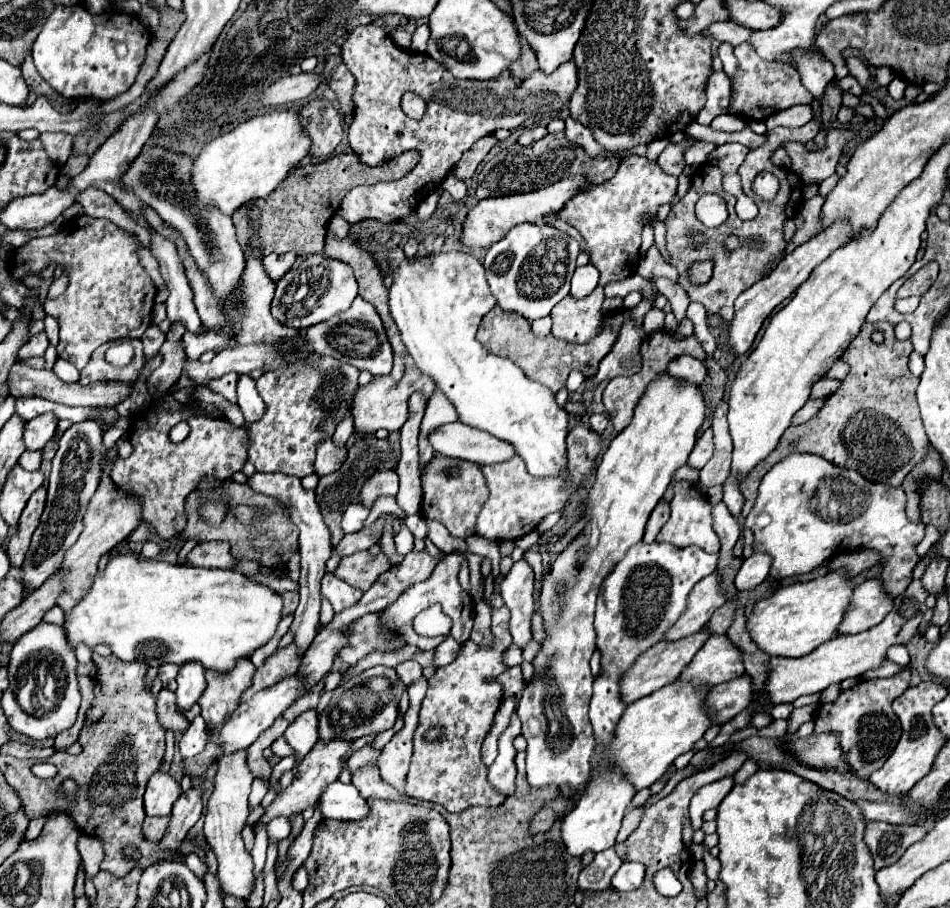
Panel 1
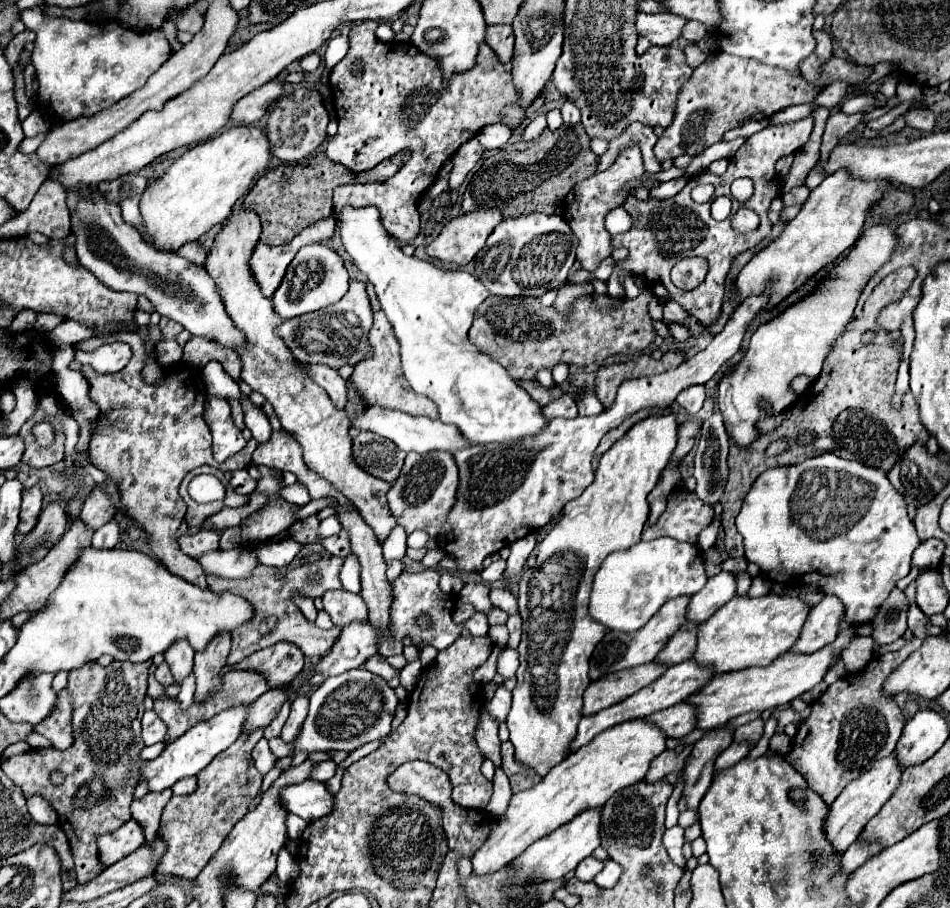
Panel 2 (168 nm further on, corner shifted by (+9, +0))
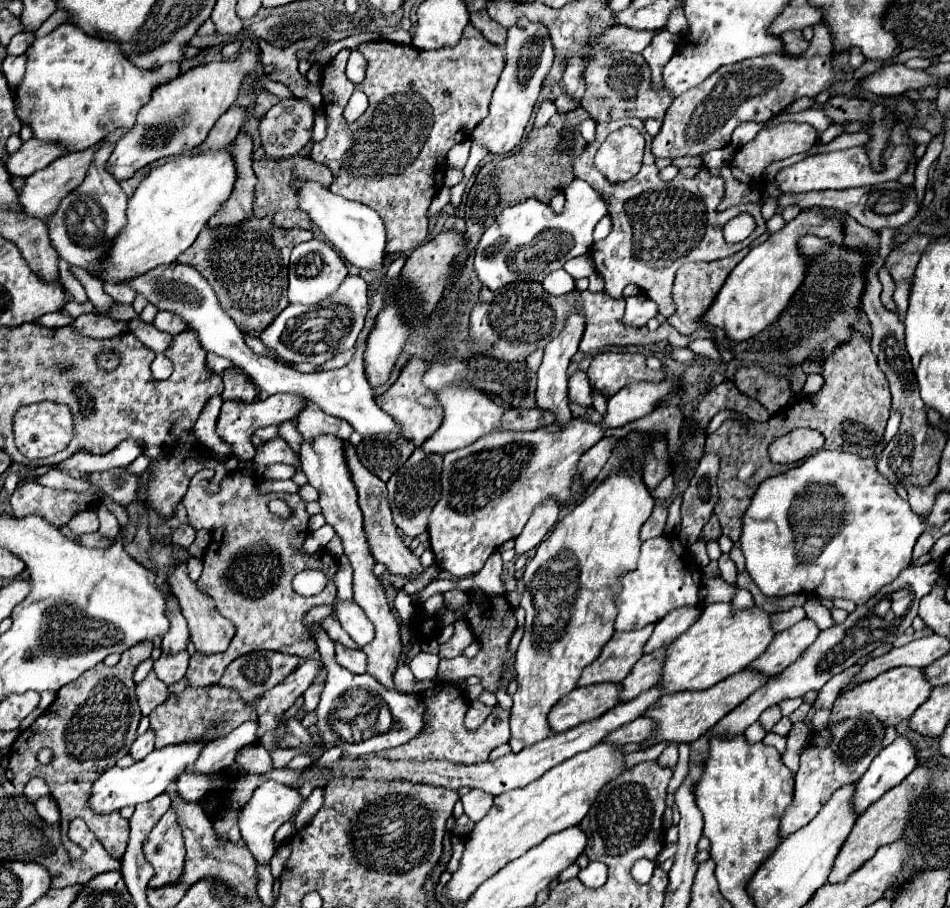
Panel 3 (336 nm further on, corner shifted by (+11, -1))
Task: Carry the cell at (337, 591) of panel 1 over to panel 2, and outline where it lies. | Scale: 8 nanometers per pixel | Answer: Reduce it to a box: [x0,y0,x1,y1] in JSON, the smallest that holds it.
[322,590,368,626]

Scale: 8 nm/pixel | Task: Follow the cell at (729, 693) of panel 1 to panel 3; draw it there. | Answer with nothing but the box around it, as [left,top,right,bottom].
[604,717,656,745]

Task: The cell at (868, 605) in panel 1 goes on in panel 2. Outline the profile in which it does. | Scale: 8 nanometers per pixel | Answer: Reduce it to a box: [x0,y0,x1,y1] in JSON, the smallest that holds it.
[790,596,844,654]

